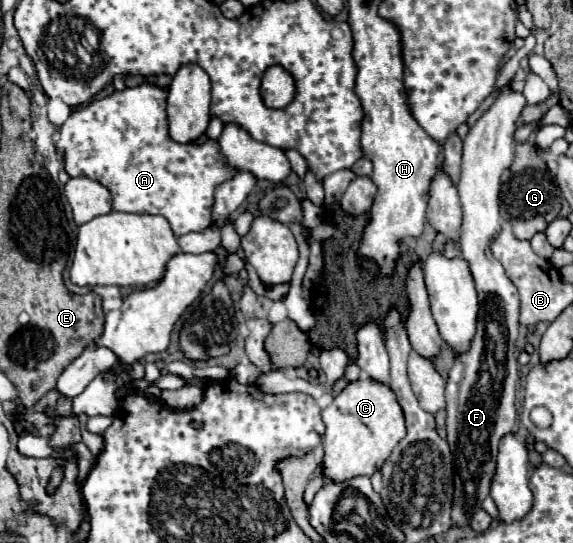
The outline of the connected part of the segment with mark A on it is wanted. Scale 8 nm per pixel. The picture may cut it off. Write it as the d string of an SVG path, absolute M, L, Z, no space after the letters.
M146 81L138 87L126 87L104 99L90 101L86 107L74 109L68 121L60 127L56 149L62 153L64 169L70 177L90 177L112 193L114 211L162 215L168 219L174 235L180 237L192 231L206 231L210 227L214 189L226 179L232 179L238 169L226 163L220 153L220 145L212 139L206 139L206 143L174 141L168 133L166 97L166 89Z

